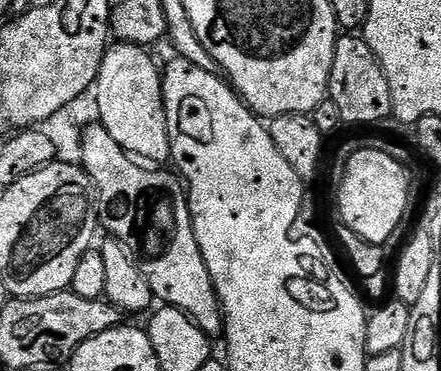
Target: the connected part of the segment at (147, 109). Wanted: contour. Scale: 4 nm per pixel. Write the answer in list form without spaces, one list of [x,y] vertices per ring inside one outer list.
[[[120,42],[105,49],[95,85],[96,119],[130,156],[145,162],[165,162],[170,155],[165,95],[161,89],[163,72],[145,52],[148,51],[140,44]]]

